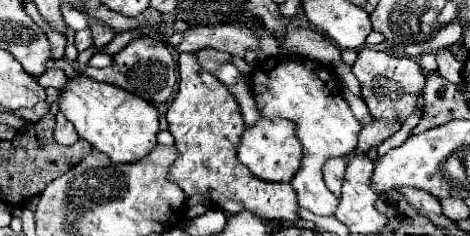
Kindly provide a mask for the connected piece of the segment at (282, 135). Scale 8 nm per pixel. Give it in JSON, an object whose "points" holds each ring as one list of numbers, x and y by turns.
{"points":[[260,118,256,126,244,130,242,144,238,148,238,160,260,180,290,182,302,160,302,146,296,138,294,124,284,118]]}

